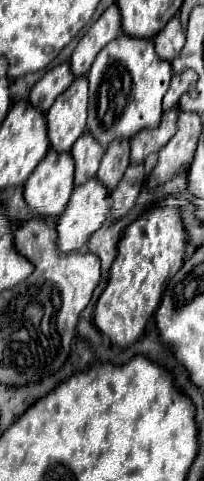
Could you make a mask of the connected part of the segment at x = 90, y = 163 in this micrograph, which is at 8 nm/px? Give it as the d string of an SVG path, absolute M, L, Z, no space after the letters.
M83 134L71 148L71 156L75 160L75 184L83 184L97 174L99 162L105 154L105 148L91 138L91 134Z

